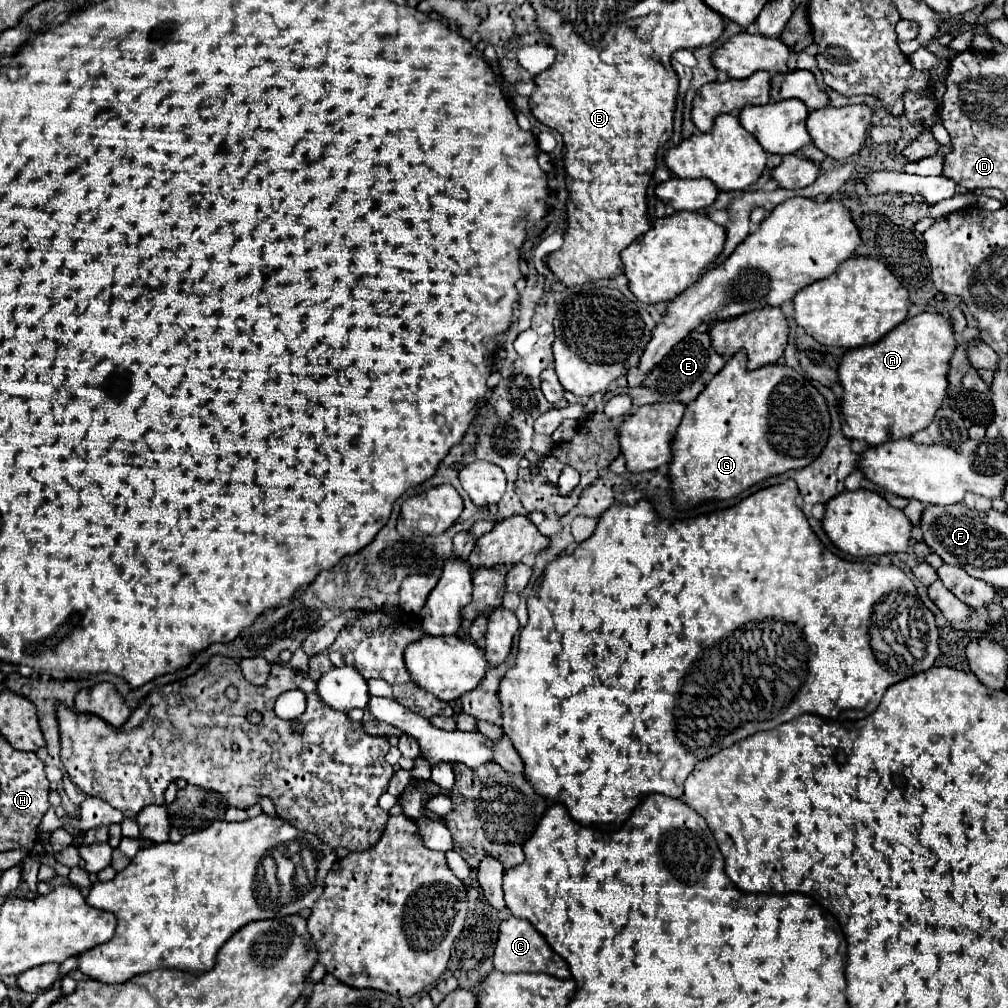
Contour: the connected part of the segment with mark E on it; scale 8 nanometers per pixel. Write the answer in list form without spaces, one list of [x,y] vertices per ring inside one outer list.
[[[690,332],[682,344],[678,344],[668,358],[664,358],[664,362],[660,362],[660,366],[656,366],[656,370],[652,370],[652,374],[648,374],[648,378],[644,378],[642,386],[638,388],[628,388],[624,390],[630,398],[632,398],[632,410],[638,410],[638,404],[656,404],[656,402],[690,402],[694,400],[700,390],[704,390],[706,382],[716,376],[720,372],[720,368],[724,366],[724,358],[714,350],[712,346],[712,338],[708,332]]]

